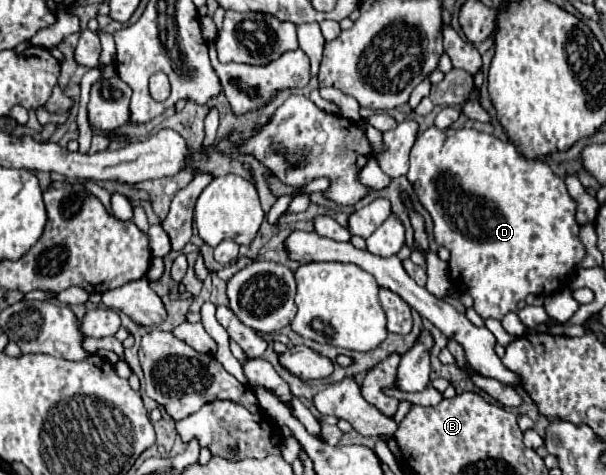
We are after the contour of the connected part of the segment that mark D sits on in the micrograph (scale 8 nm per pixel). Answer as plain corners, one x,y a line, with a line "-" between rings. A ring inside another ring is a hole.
432,126
418,134
418,140
410,150
410,170
406,176
414,184
418,200
434,218
435,241
450,250
452,284
474,298
474,310
482,318
502,320
504,314
516,312
518,302
528,294
548,296
558,292
560,286
564,288
564,282
568,284
572,272
586,256
578,238
578,204
568,194
566,184
546,162
526,158
512,142
502,142
500,138
474,128
438,130

